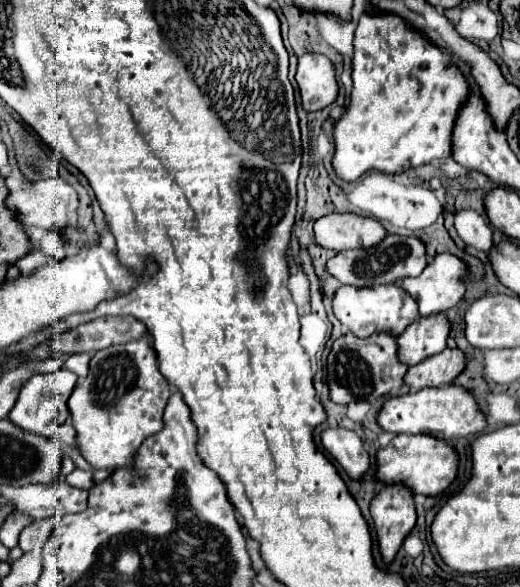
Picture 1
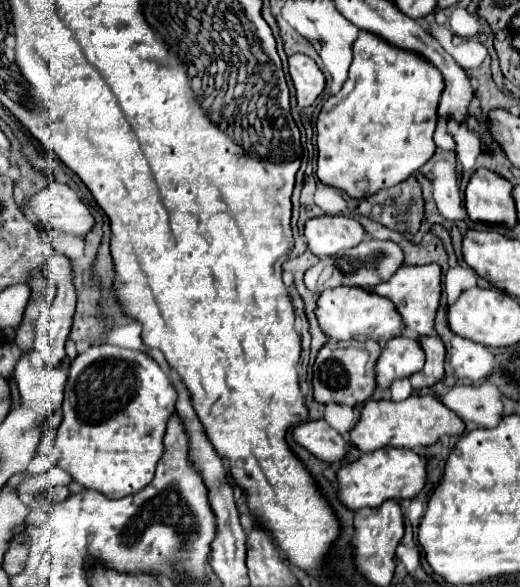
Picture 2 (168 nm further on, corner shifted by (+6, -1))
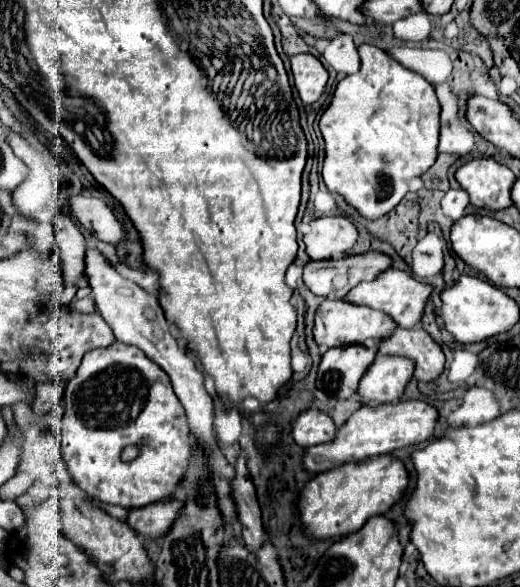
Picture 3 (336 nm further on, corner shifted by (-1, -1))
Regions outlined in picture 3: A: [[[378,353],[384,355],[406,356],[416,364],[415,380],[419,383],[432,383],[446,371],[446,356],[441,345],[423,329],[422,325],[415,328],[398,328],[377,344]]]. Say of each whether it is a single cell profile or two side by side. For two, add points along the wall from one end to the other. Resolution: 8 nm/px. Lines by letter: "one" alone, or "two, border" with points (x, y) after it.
A: one

